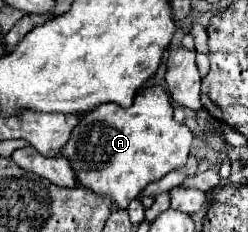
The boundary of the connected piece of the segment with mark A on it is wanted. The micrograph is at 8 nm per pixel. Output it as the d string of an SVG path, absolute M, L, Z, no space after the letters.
M144 87L136 93L128 109L116 103L104 103L84 113L60 155L70 161L78 185L102 199L110 199L116 209L126 209L148 183L180 169L188 159L192 131L184 123L176 123L172 113L170 95L162 87Z

